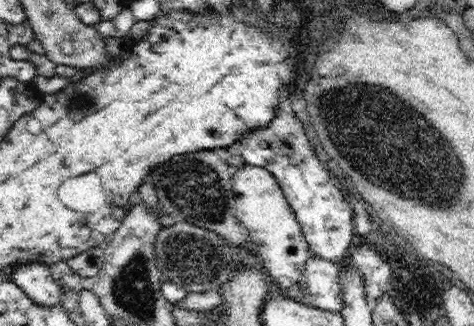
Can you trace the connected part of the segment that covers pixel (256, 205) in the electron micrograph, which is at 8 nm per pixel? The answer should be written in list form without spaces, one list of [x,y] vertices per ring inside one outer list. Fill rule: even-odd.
[[[246,162],[236,170],[233,177],[235,216],[248,229],[251,242],[257,247],[257,257],[273,282],[287,290],[298,283],[303,275],[310,254],[308,242],[272,172]]]

